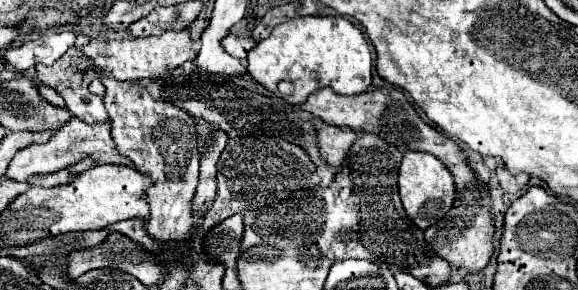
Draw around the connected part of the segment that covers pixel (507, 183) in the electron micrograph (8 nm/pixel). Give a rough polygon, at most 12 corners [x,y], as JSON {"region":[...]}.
{"region":[[505,166],[497,168],[501,188],[521,192],[529,174],[513,176]]}

